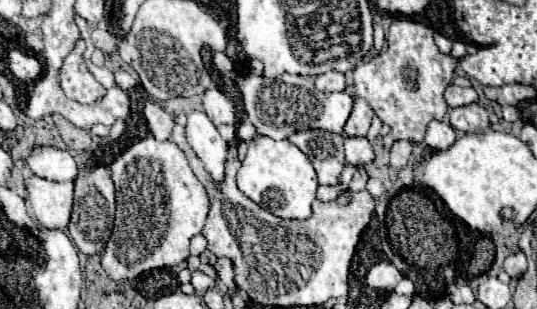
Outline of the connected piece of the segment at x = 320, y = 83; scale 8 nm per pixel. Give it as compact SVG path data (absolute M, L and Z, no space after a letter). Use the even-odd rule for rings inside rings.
M330 70L326 74L316 76L316 88L322 92L336 92L336 90L344 90L346 88L346 80L344 74L338 70Z

